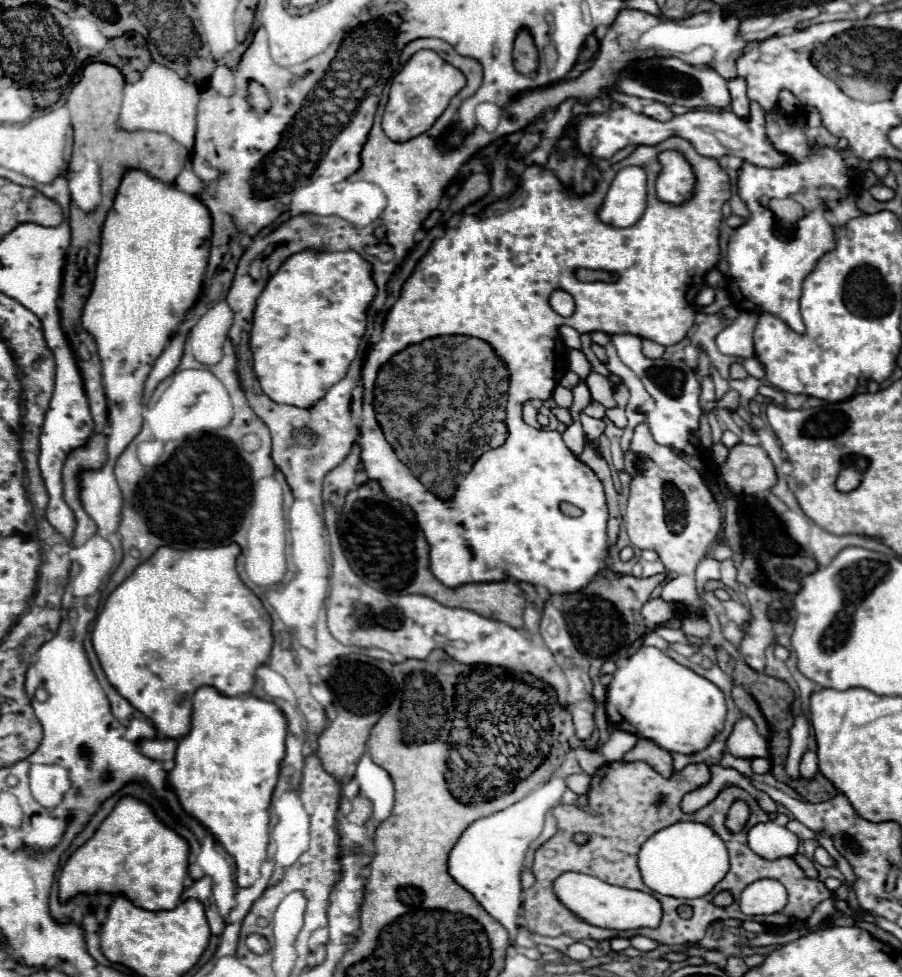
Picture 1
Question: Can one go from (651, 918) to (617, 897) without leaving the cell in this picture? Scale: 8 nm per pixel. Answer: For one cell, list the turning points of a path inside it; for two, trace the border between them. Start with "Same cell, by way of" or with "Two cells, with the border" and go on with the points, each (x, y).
Same cell, by way of (634, 912)

